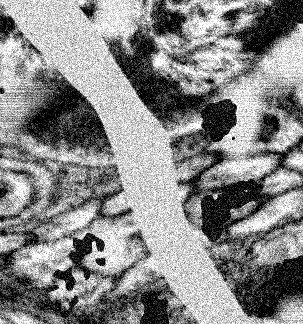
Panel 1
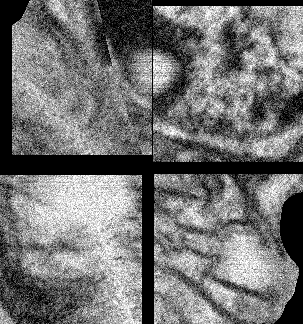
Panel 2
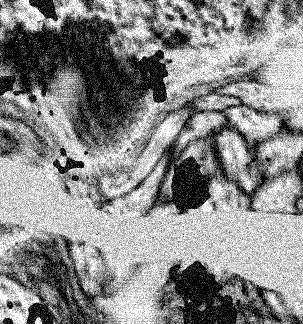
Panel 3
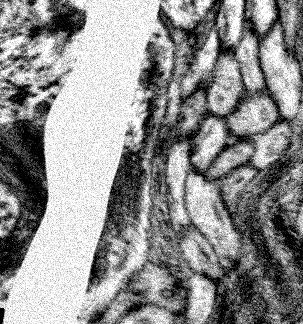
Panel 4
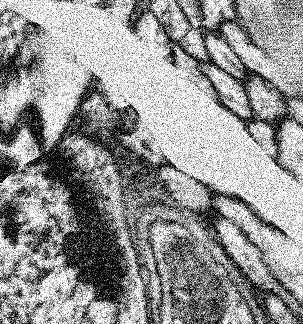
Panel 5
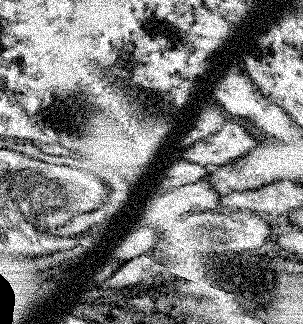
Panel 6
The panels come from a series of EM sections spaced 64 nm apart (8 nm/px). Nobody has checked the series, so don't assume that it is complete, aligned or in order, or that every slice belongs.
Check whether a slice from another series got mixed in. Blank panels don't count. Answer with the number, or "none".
none

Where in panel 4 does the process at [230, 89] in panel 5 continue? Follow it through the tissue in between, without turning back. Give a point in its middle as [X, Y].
[227, 85]

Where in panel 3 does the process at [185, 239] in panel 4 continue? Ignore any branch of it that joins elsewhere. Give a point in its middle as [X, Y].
[82, 195]

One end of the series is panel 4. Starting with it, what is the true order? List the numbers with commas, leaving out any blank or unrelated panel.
4, 3, 2, 1, 6, 5

